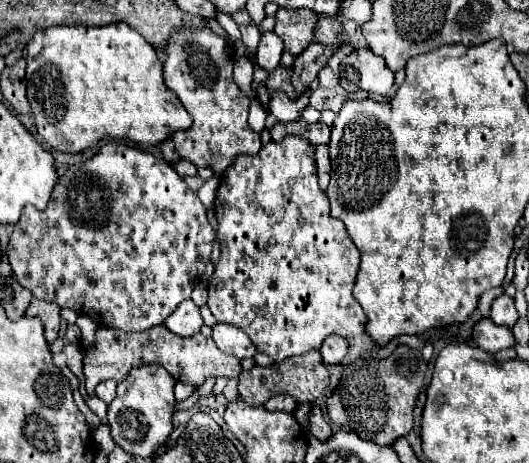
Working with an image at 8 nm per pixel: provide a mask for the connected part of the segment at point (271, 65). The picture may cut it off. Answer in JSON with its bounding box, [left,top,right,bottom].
[257,32,283,72]

